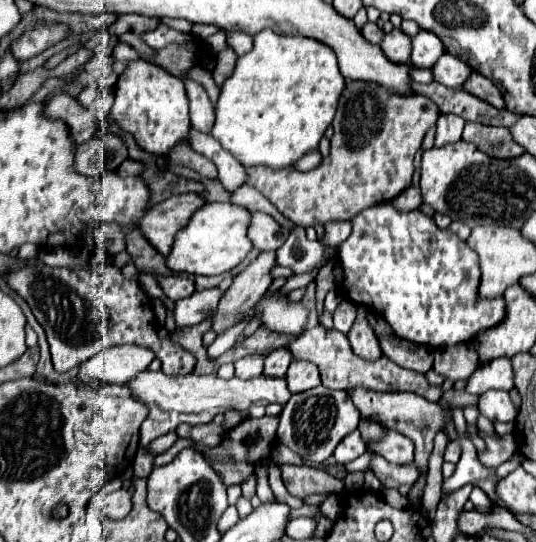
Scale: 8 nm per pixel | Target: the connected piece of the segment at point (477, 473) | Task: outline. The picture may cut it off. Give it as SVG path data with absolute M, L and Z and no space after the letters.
M451 406L453 408L453 422L455 422L455 428L459 432L459 444L463 448L463 454L461 454L461 460L453 472L451 478L447 478L443 482L443 494L451 494L459 488L463 488L465 484L469 482L477 482L481 478L489 478L493 476L493 468L485 468L479 460L477 460L477 450L475 446L471 444L471 440L467 438L467 424L465 424L465 418L463 418L463 410L461 406Z

